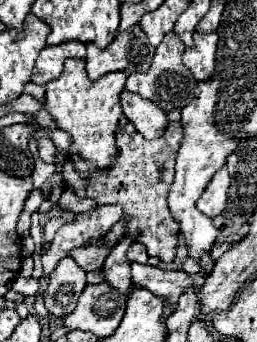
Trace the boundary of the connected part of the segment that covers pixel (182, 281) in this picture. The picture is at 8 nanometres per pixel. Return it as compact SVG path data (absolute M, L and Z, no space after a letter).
M131 262L131 274L135 286L143 286L165 300L167 316L175 312L175 304L183 294L183 288L189 288L191 284L199 284L201 288L205 284L203 276L199 274L187 274L183 270L163 270L157 266L143 266L137 262Z

